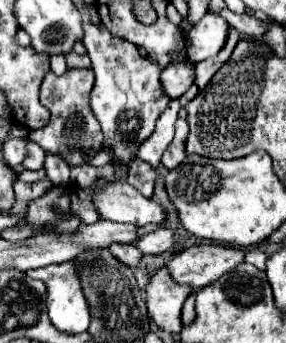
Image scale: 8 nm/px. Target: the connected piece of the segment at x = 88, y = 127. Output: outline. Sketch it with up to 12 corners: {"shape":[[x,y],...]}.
{"shape":[[92,70],[48,72],[40,104],[52,112],[28,138],[82,166],[102,150],[88,104]]}

